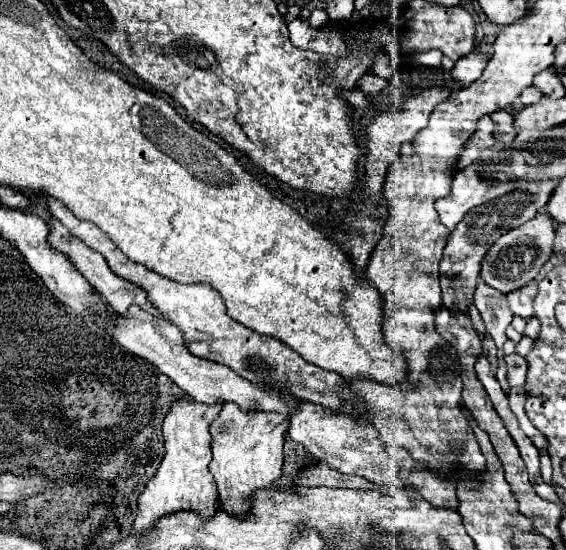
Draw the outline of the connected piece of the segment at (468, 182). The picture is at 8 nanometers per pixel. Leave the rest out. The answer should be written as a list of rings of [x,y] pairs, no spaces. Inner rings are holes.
[[[467,166],[455,174],[451,196],[437,200],[435,208],[441,216],[441,222],[449,230],[453,230],[461,222],[461,218],[465,216],[467,210],[471,210],[487,200],[493,200],[497,196],[511,194],[513,190],[515,188],[511,184],[497,182],[497,180],[489,182],[481,174],[473,172],[473,166]]]

